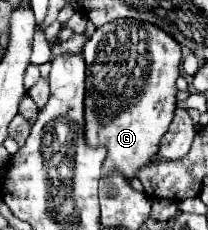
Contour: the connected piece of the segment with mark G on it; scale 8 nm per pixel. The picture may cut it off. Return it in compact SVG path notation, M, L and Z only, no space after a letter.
M126 19L126 23L110 21L102 29L96 29L90 37L90 43L84 45L84 61L86 61L86 141L90 145L102 143L106 147L106 161L102 165L102 173L118 169L130 177L138 173L142 165L148 163L150 155L158 151L158 143L162 135L168 131L176 109L176 79L180 75L182 47L178 41L166 31L158 29L150 23L138 23L134 19Z

